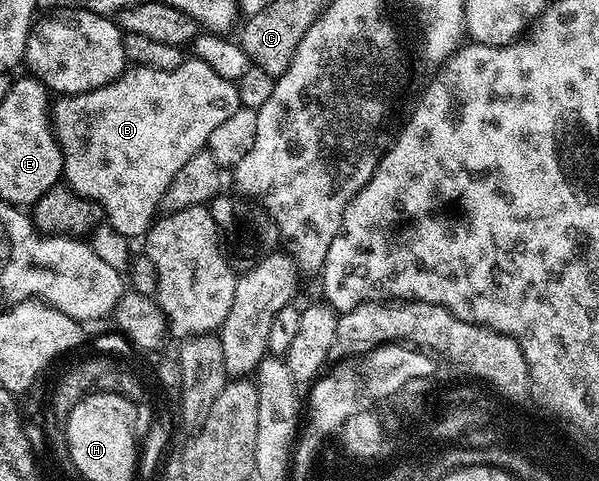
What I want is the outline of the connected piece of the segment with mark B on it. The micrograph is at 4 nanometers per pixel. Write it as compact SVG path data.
M195 58L185 59L178 70L132 66L106 86L75 96L61 95L57 100L50 108L50 123L64 152L62 176L67 187L102 206L111 228L129 238L147 233L157 215L156 207L163 205L166 190L174 182L174 174L194 154L205 151L214 126L222 126L242 106L235 83Z

